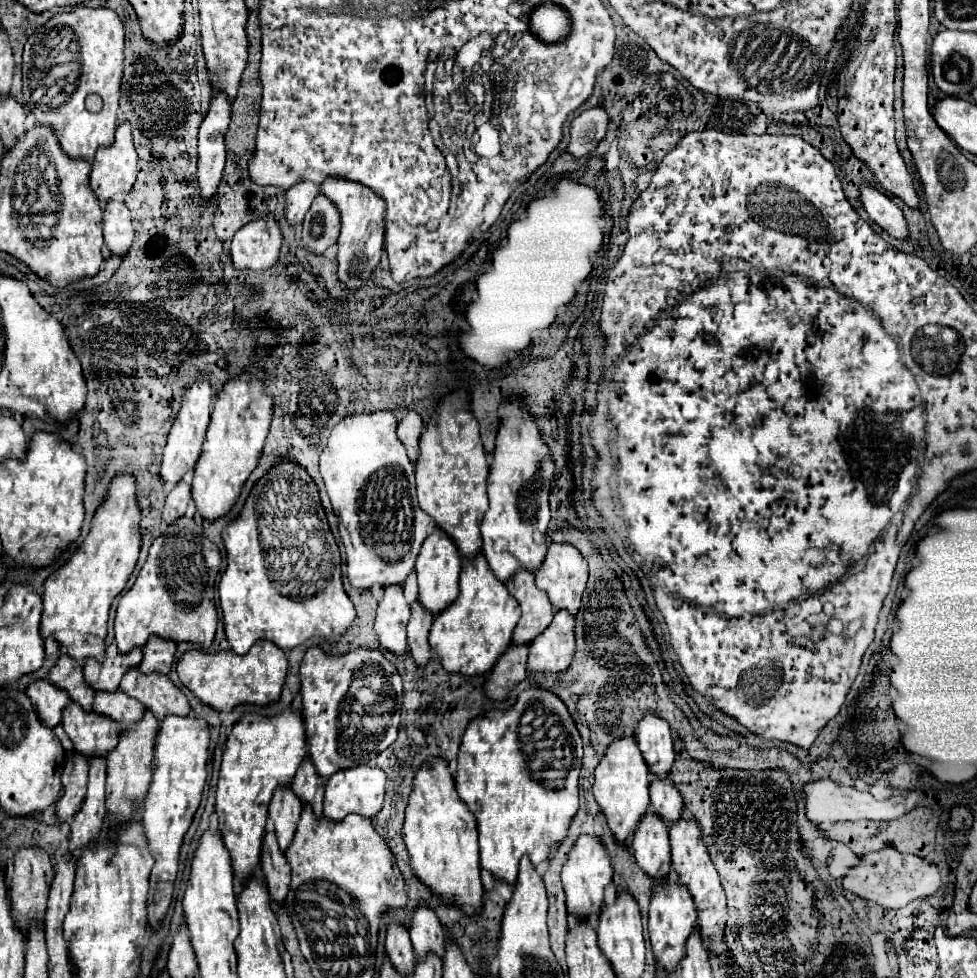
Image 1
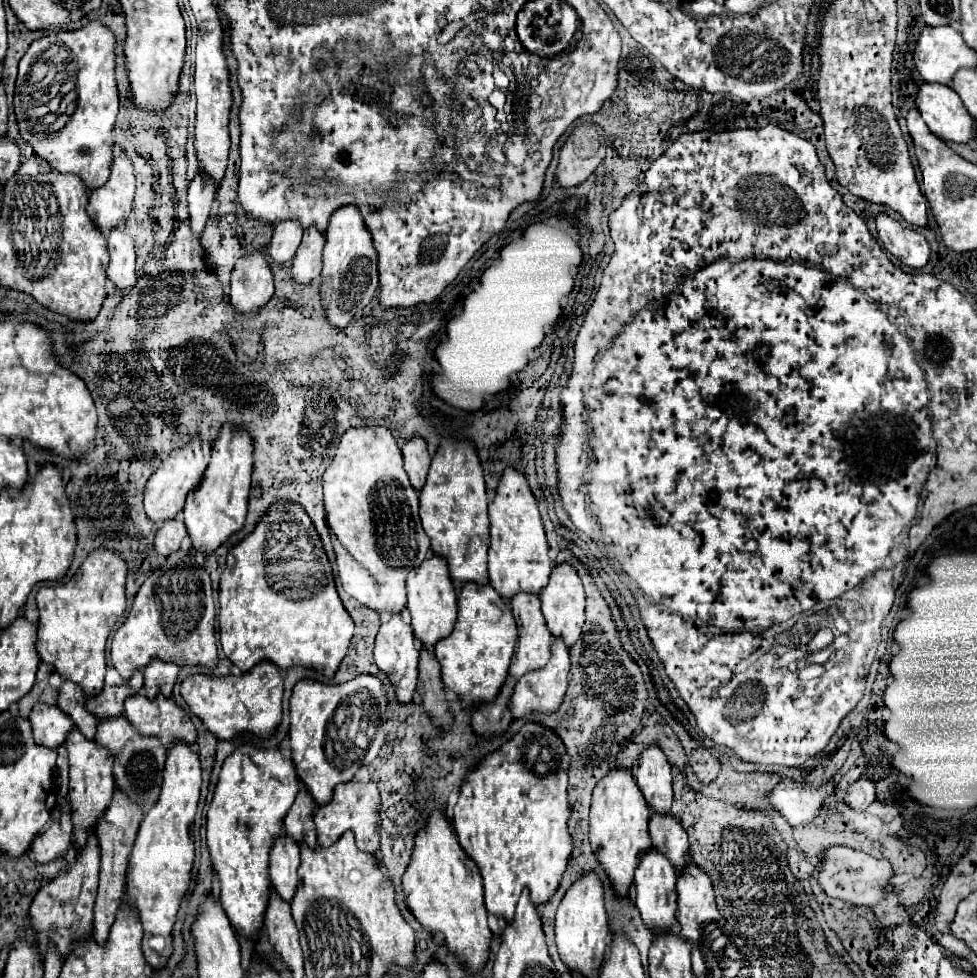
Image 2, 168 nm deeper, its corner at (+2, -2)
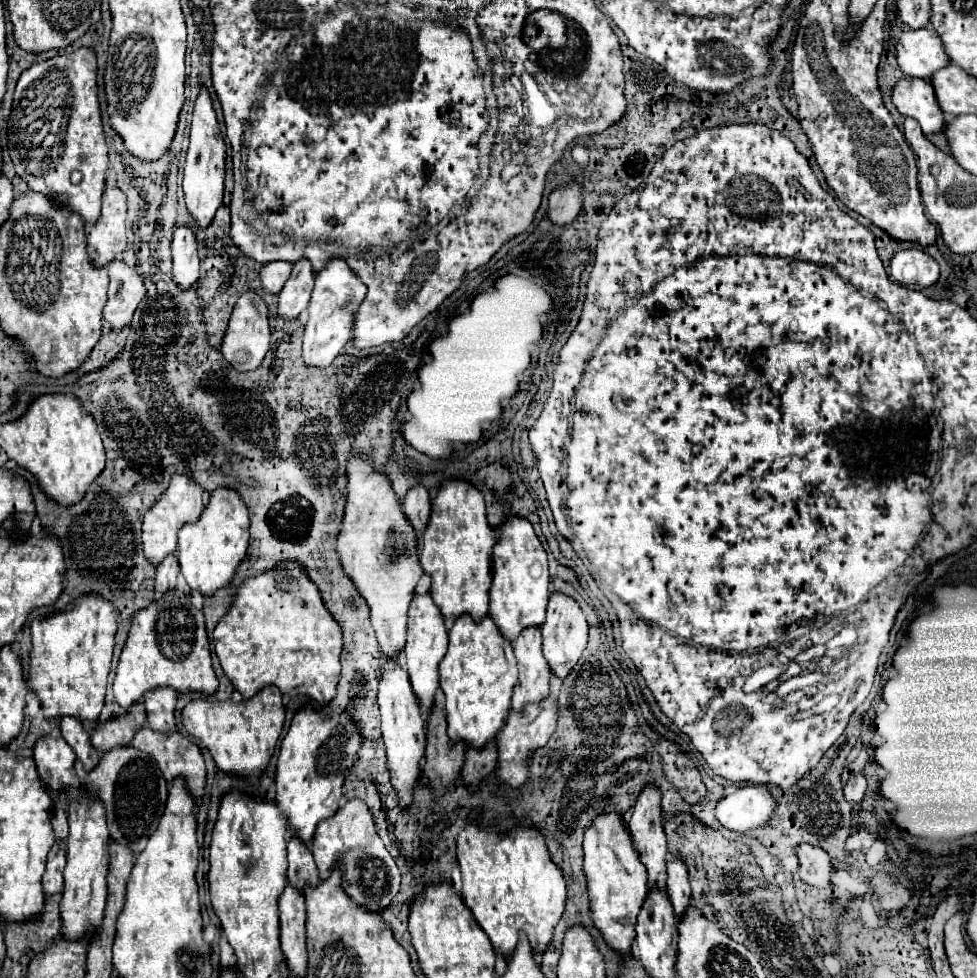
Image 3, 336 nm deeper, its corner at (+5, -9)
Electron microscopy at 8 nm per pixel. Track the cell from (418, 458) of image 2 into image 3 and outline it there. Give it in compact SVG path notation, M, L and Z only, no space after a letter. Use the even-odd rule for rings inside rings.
M416 483L414 487L410 487L402 501L402 507L404 507L404 513L410 517L410 523L414 525L420 539L420 535L426 529L428 515L430 515L430 497L428 497L426 487L422 483Z

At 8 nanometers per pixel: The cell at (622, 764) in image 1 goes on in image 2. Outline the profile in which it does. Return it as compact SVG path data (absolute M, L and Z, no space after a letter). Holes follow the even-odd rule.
M613 770L595 786L589 814L589 842L611 880L613 892L619 896L629 894L633 886L633 870L637 868L637 862L641 862L643 854L647 854L651 848L651 838L647 832L649 818L651 810L645 798L641 798L641 790L637 788L637 782L629 770Z

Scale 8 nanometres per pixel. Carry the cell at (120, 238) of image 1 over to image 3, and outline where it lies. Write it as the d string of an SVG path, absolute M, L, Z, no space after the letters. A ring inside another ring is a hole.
M114 259L108 263L110 287L108 287L108 301L104 307L104 321L112 329L122 329L130 325L132 315L144 297L146 289L140 275L130 269L124 261Z

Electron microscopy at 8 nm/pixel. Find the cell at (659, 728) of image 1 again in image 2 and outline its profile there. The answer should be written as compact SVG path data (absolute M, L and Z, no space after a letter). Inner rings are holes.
M649 746L641 758L637 768L637 786L643 792L643 798L651 806L653 814L669 814L673 802L671 790L671 764L659 746Z

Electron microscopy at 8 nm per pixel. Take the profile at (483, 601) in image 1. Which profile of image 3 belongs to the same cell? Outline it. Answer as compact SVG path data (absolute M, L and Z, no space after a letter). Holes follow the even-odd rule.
M460 615L450 629L450 645L438 665L440 687L446 695L446 719L450 739L464 739L472 747L490 743L506 721L510 693L518 681L512 643L498 631L490 615L480 621Z

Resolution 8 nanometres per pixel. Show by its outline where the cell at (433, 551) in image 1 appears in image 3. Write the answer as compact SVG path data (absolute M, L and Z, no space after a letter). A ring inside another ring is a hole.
M416 593L408 609L408 639L404 651L406 651L406 667L412 681L412 689L418 695L424 713L428 713L434 703L434 693L438 687L438 663L442 661L446 649L448 649L448 633L444 627L442 611L438 609L438 605L434 605L430 593L424 595Z

